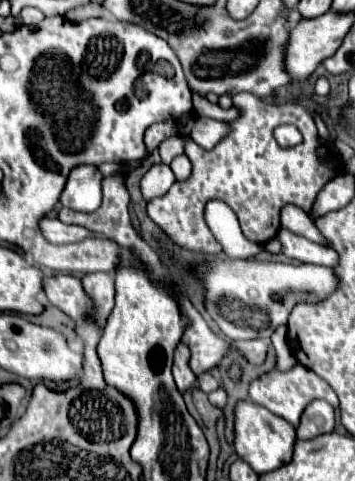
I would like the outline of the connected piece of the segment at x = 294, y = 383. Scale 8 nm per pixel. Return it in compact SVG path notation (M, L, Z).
M297 363L286 374L278 374L278 372L270 372L270 374L264 374L260 376L258 380L254 380L250 384L250 400L258 406L264 406L268 408L272 414L284 418L286 422L290 422L294 428L298 428L298 422L300 422L300 414L302 410L306 408L306 404L310 400L323 399L330 403L335 409L339 407L339 400L334 390L320 378L314 374L314 372L306 366Z

